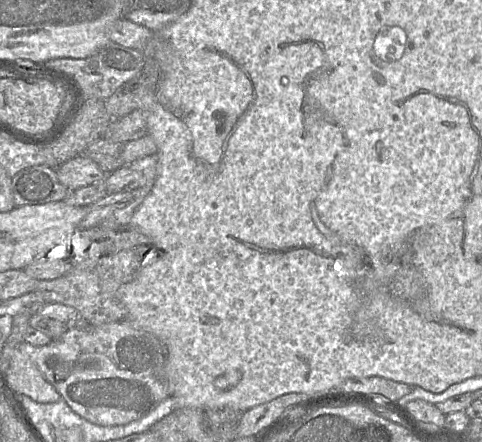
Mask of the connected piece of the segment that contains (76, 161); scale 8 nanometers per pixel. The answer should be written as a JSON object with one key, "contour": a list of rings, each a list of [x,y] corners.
{"contour":[[[83,153],[60,165],[56,171],[59,181],[71,191],[102,182],[107,176],[95,161]]]}

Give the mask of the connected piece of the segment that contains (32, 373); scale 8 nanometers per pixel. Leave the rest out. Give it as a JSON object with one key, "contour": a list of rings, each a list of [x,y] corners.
{"contour":[[[18,347],[13,350],[6,378],[14,392],[26,395],[35,402],[54,403],[61,399],[57,390]]]}

